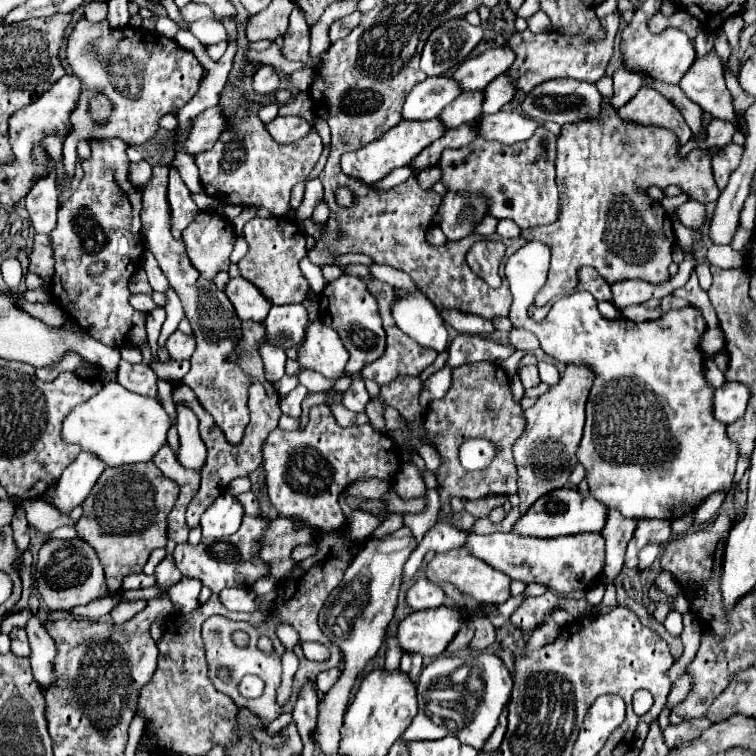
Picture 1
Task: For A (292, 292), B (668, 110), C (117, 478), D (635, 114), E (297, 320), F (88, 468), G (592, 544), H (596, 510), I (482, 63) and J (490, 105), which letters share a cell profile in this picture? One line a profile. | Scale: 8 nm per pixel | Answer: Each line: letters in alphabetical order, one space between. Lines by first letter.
A
B D
C
E
F
G
H
I
J

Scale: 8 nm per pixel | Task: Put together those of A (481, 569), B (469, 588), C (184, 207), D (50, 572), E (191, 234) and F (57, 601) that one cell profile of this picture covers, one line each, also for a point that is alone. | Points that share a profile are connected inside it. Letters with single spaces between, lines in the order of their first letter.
A B
C
D F
E

